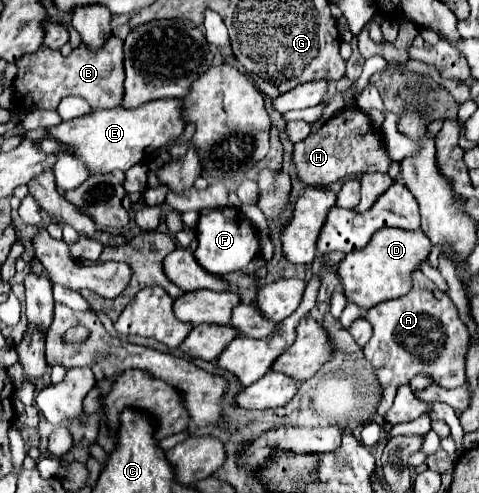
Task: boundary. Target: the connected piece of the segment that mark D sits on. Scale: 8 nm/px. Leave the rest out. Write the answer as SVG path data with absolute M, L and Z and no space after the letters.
M380 228L370 238L370 244L346 254L344 260L338 264L338 276L342 280L346 300L368 310L384 300L392 300L408 294L412 288L410 276L428 258L430 248L432 242L422 230Z

